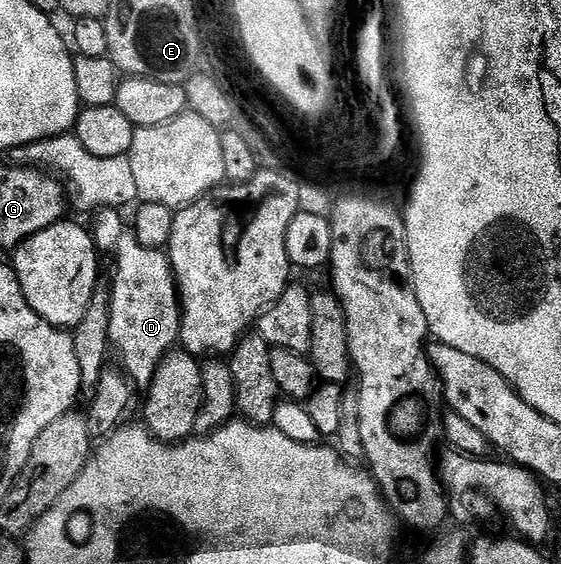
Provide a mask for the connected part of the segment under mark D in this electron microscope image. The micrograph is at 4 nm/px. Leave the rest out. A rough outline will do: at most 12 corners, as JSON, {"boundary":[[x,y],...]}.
{"boundary":[[115,208],[90,231],[116,263],[111,347],[133,385],[179,345],[167,251]]}

